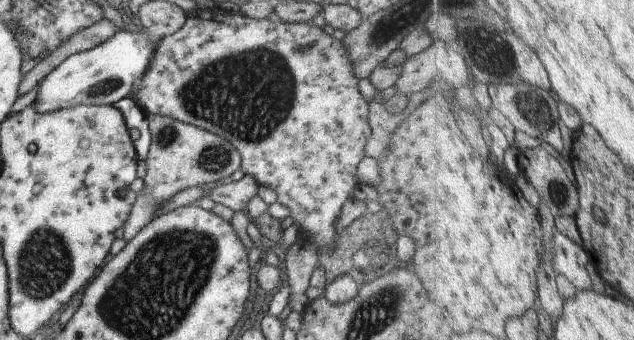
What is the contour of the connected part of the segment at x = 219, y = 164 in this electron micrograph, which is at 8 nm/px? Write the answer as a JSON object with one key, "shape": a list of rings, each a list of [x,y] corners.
{"shape":[[[163,115],[147,116],[151,135],[149,151],[144,160],[144,189],[136,193],[127,220],[122,224],[122,239],[127,242],[154,216],[154,210],[176,192],[189,187],[227,178],[240,166],[240,154],[224,138],[202,128]]]}

